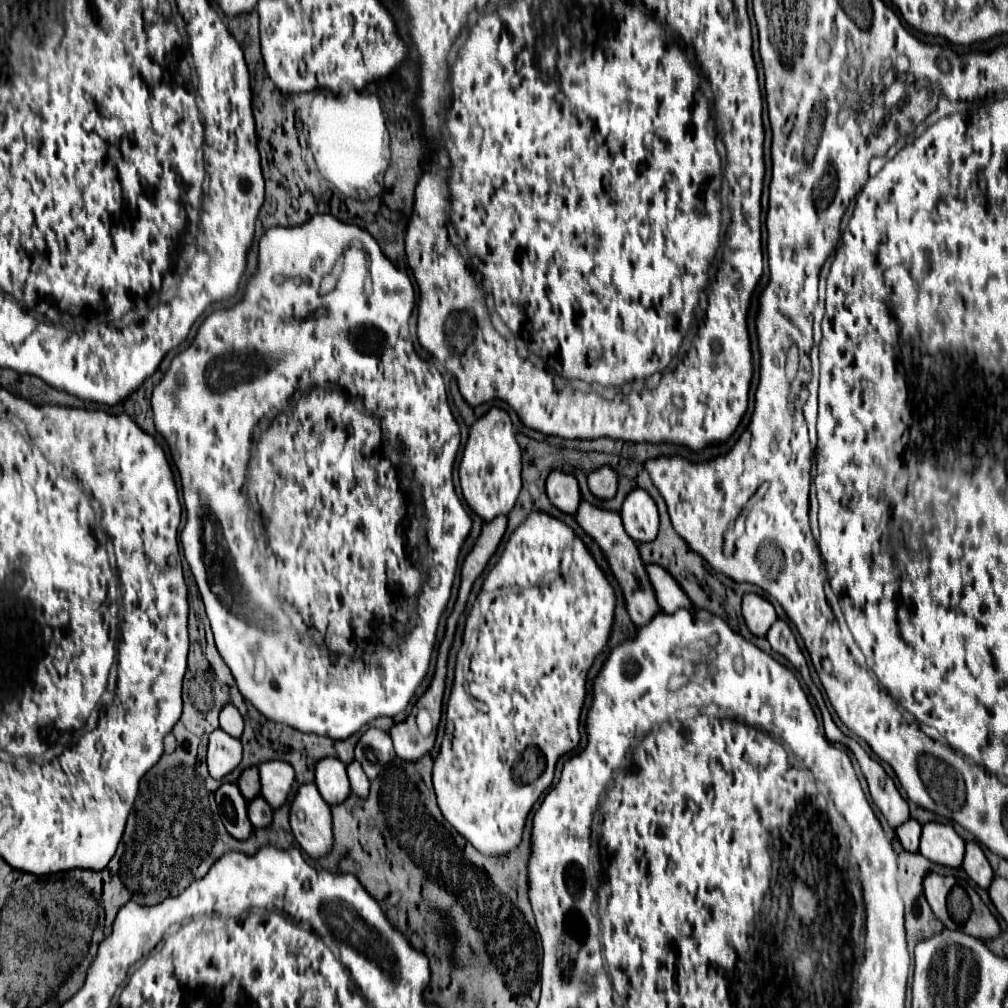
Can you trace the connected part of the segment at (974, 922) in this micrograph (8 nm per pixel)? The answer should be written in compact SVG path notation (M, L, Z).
M979 899L979 903L975 901L971 917L963 925L963 931L969 933L969 935L973 935L973 937L981 937L985 941L995 939L1001 933L995 915L989 911L989 907L981 899Z

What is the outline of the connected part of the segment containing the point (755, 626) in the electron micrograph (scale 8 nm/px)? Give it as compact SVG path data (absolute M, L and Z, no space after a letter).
M747 593L743 597L743 617L749 631L757 637L763 637L773 625L773 621L777 621L775 607L757 593Z

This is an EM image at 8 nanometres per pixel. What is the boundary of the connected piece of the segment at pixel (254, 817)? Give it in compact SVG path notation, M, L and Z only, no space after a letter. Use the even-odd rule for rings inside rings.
M255 797L249 807L249 819L253 823L255 829L261 829L261 827L269 827L273 823L273 809L269 803L265 803L263 797Z

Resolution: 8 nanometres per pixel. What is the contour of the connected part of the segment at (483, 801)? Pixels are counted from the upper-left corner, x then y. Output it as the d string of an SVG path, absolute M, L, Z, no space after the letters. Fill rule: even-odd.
M533 511L509 537L505 543L505 551L497 565L491 569L487 575L483 589L467 617L465 623L465 633L463 633L463 645L457 653L457 667L455 667L455 683L451 689L451 697L447 703L447 722L453 722L454 730L445 729L445 736L441 744L439 757L435 759L433 765L433 787L437 793L437 803L443 813L443 817L483 855L487 857L503 857L515 851L521 845L523 839L523 827L525 819L535 805L535 801L541 797L541 793L553 783L555 767L557 761L563 753L573 751L579 747L581 733L579 733L579 719L581 719L581 709L585 705L587 697L587 673L595 661L595 657L607 647L611 631L613 631L613 621L615 621L615 589L609 583L607 575L599 569L597 561L593 559L591 551L587 545L581 541L581 537L575 535L575 531L565 525L561 519L551 517L549 513L543 511ZM461 655L469 655L469 659L463 659Z

